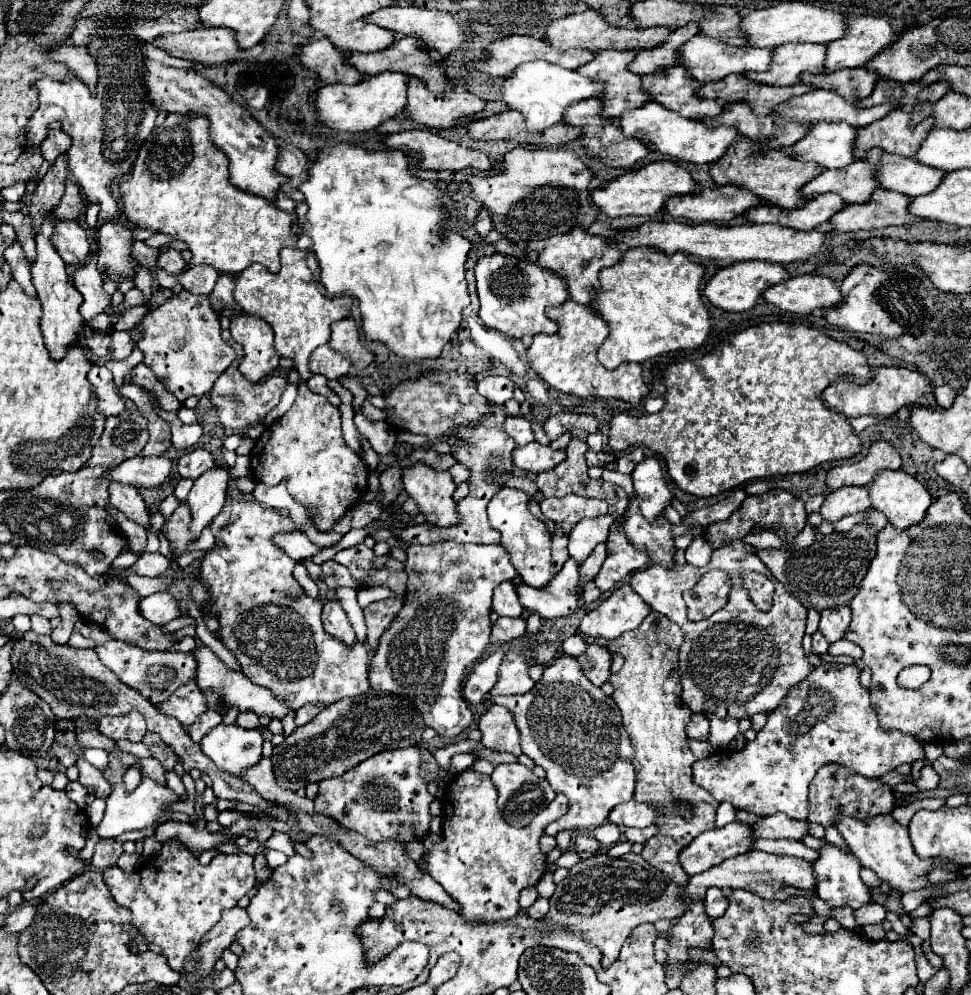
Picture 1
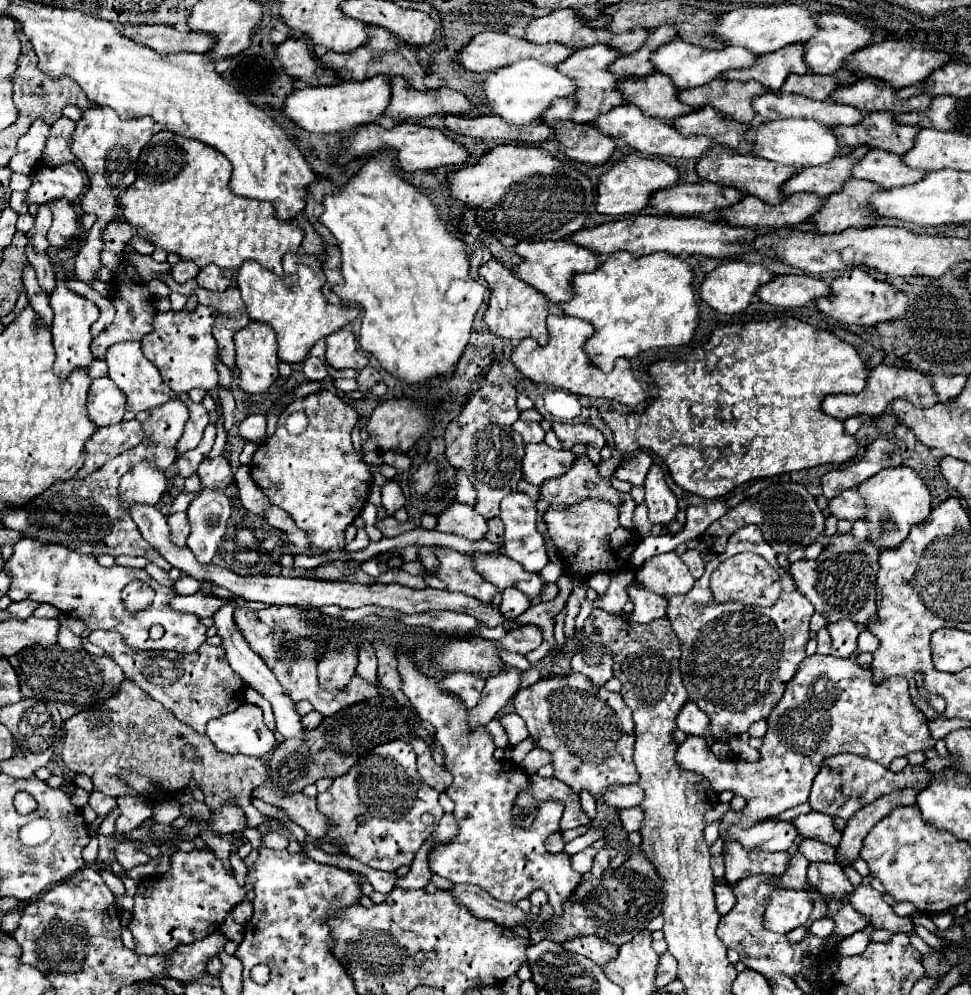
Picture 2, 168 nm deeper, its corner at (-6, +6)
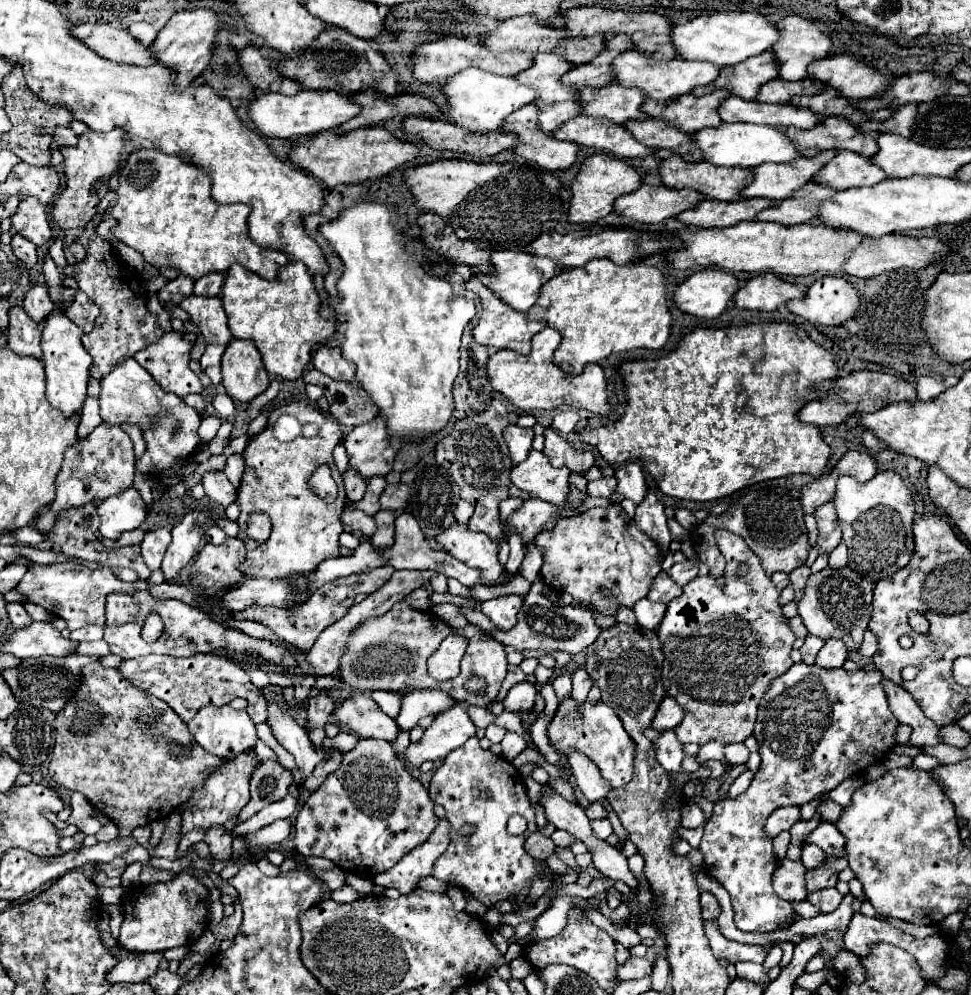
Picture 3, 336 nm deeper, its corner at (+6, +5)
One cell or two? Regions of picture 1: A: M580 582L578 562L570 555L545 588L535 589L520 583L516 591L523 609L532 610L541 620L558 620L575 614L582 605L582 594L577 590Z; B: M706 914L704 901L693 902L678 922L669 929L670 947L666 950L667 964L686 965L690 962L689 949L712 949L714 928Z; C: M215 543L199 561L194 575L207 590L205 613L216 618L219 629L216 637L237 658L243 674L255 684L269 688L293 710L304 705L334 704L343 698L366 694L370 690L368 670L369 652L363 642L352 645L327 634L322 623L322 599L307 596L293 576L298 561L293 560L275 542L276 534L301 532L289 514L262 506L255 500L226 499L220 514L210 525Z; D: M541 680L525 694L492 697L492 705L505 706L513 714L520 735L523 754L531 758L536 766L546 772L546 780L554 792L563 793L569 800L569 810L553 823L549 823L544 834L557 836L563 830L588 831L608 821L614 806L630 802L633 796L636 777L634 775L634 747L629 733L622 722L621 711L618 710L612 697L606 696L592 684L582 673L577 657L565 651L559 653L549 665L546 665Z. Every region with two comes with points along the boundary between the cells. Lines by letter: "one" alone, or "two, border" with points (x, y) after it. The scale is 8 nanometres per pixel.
A: one
B: one
C: one
D: one

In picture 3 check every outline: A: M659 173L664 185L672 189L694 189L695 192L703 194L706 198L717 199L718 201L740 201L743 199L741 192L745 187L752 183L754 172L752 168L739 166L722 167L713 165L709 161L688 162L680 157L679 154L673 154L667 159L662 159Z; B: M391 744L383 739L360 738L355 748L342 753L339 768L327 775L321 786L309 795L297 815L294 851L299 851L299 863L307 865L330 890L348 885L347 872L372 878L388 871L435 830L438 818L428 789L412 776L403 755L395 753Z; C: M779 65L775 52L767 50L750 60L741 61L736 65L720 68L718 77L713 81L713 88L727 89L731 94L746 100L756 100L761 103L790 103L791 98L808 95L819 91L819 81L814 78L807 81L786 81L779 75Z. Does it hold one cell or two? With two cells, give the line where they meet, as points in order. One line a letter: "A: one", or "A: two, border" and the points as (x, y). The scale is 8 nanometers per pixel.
A: one
B: two, border (299, 857), (302, 855), (323, 857), (346, 872)
C: two, border (779, 76), (766, 82), (758, 90), (756, 99)

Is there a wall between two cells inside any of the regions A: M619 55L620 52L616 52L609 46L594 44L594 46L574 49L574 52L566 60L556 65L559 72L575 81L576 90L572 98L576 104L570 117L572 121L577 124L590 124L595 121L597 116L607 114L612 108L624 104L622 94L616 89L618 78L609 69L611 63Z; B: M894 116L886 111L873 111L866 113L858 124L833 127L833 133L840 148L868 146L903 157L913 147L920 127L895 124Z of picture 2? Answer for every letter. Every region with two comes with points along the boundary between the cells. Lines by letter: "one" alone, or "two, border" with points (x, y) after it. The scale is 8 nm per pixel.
A: one
B: one

